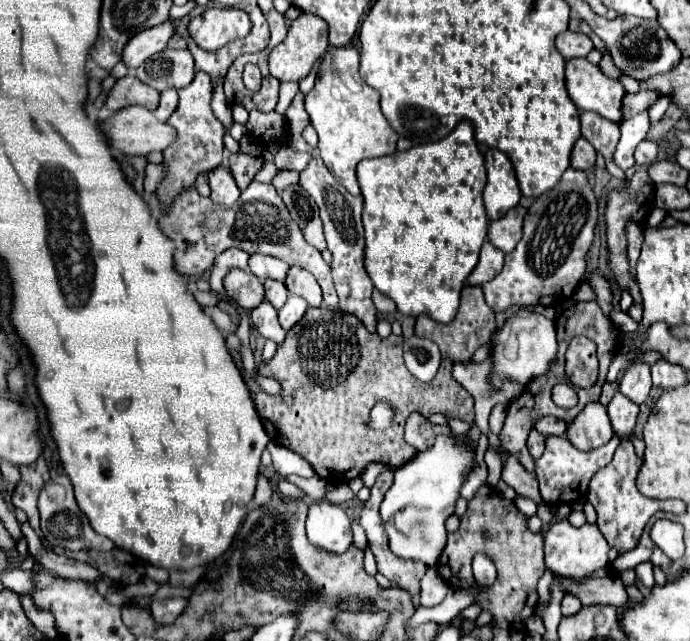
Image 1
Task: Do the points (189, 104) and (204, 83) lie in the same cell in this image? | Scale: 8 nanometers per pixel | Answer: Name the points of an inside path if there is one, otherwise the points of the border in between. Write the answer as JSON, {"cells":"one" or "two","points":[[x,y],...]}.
{"cells":"one","points":[[187,96],[200,89]]}

